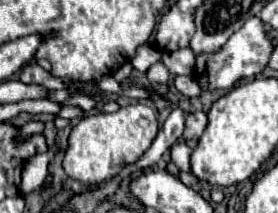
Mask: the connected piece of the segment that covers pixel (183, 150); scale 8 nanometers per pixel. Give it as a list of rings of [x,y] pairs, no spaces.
[[[178,141],[172,147],[172,161],[176,163],[176,167],[180,171],[190,171],[190,153],[192,153],[192,149],[184,141]]]

